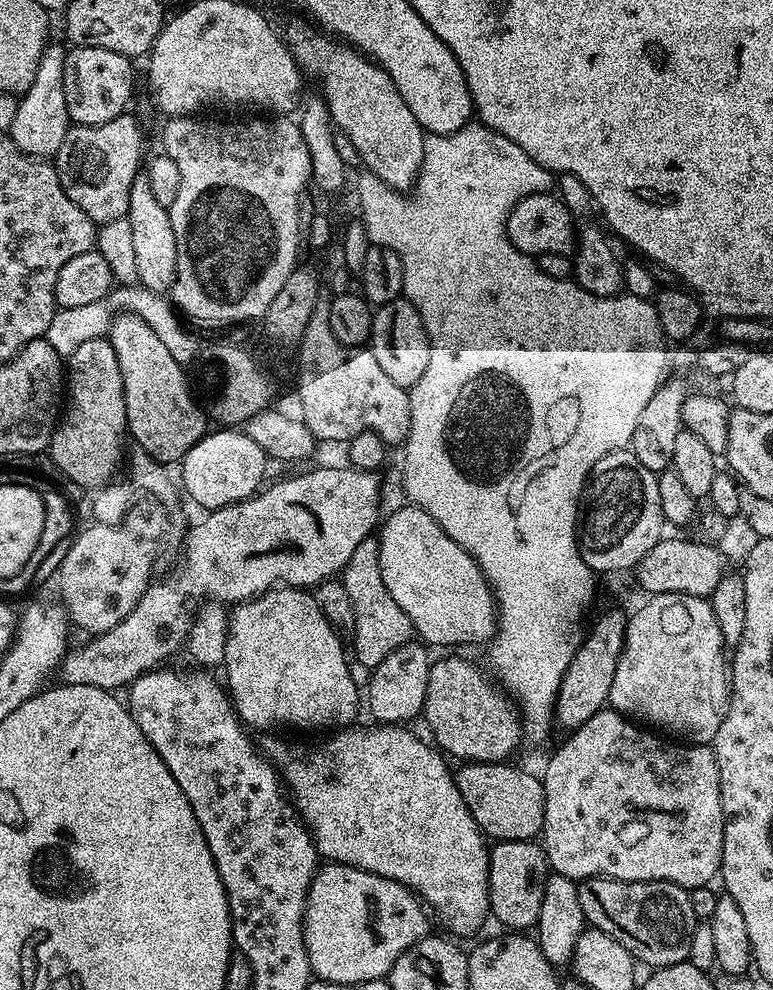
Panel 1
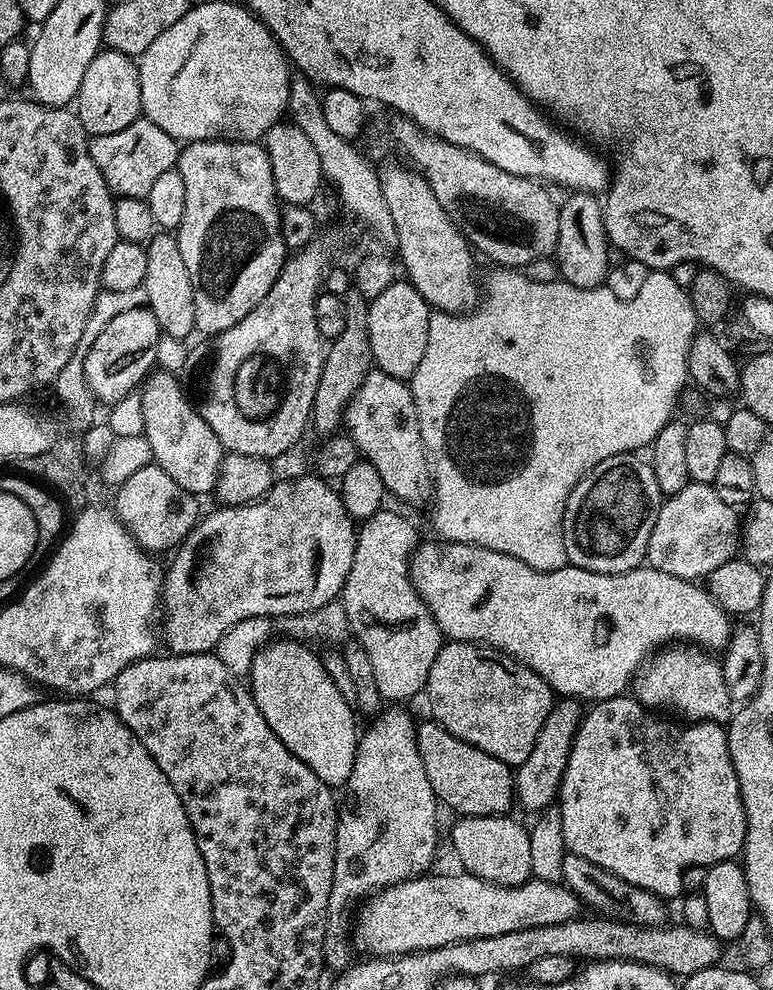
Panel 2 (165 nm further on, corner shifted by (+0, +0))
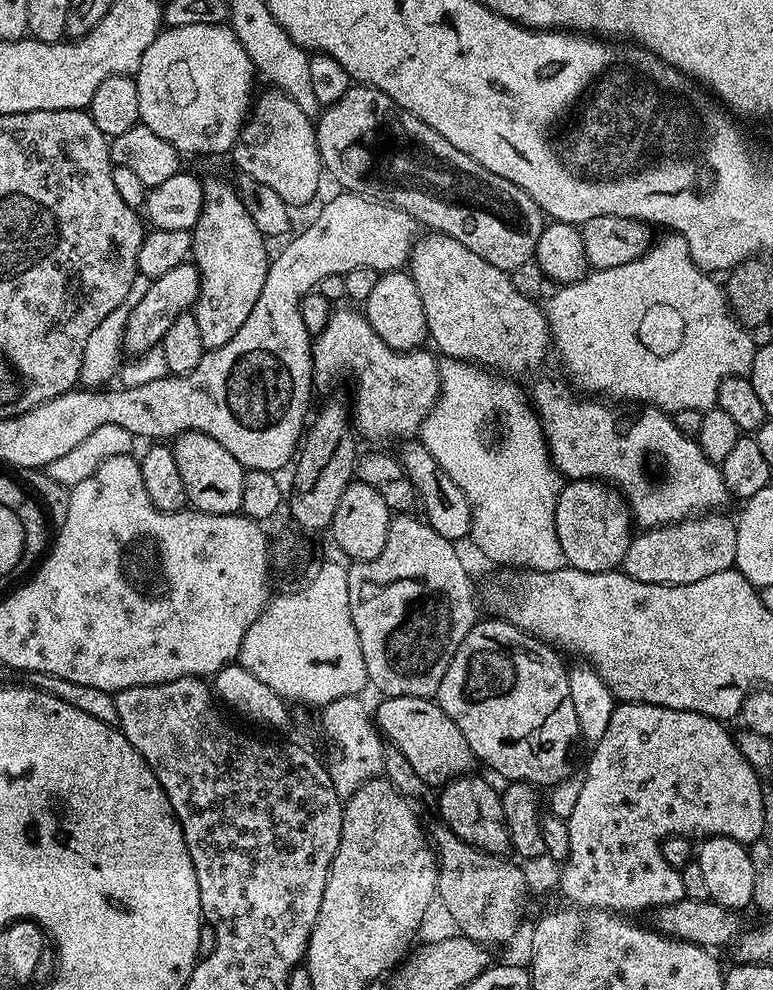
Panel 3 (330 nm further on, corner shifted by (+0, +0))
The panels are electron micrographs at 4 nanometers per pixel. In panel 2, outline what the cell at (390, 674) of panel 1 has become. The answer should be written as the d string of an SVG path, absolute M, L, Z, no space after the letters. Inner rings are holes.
M392 706L369 724L372 725L365 732L363 729L359 737L354 770L350 770L346 785L356 801L352 812L345 816L343 813L336 825L328 930L324 934L324 962L336 974L354 960L348 945L350 932L344 929L340 915L351 906L352 900L363 901L382 888L425 875L436 860L436 843L440 840L436 829L438 801L434 790L430 790L430 778L426 778L426 766L422 766L422 754L418 754L416 745L417 721L400 706Z

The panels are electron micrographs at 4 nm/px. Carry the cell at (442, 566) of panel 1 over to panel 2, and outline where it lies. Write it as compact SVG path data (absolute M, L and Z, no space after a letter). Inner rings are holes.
M436 542L440 544L421 543L412 554L410 571L412 585L416 587L416 593L422 597L432 617L438 622L440 631L448 640L469 640L472 644L482 644L490 648L496 648L508 656L512 656L518 662L522 662L534 674L538 674L552 687L553 693L560 698L573 698L581 702L595 702L609 700L615 696L625 695L633 683L634 677L641 668L645 667L646 661L661 646L671 645L673 642L687 642L693 646L699 646L705 650L722 650L728 645L728 639L732 637L734 627L729 613L708 592L707 587L701 586L695 579L675 577L674 574L666 574L649 566L641 566L629 572L619 572L611 576L601 572L591 572L585 568L565 566L558 570L539 572L537 568L526 566L518 558L510 554L502 554L498 550L483 548L477 544L458 544L455 542Z

